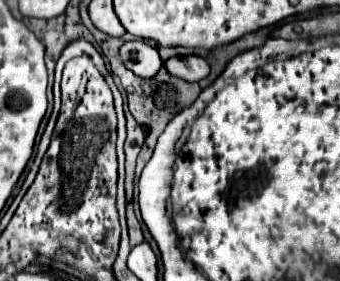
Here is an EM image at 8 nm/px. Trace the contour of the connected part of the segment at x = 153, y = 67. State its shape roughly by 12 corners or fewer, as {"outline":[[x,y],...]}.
{"outline":[[145,40],[119,48],[121,62],[141,78],[163,66],[159,52]]}

